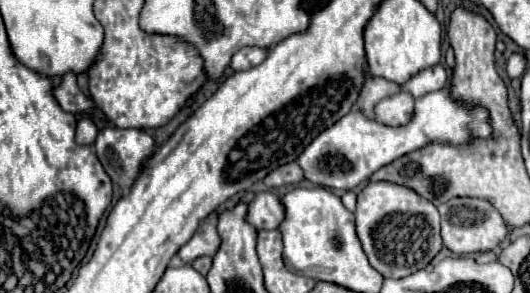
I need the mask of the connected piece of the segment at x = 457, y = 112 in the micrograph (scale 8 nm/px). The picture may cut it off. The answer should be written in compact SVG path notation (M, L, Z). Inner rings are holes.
M449 88L429 92L421 98L415 98L415 116L407 126L391 128L381 122L365 118L359 110L351 110L345 118L337 120L329 130L323 130L297 158L305 178L317 186L333 190L353 190L365 182L373 172L387 166L389 162L409 154L417 148L423 148L429 142L449 142L461 144L469 138L487 138L491 126L487 122L487 112L477 108L473 112L465 110L461 104L449 98Z

